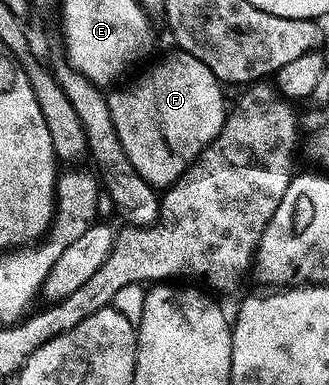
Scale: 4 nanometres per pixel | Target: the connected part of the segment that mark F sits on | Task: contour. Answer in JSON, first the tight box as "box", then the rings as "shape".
{"box":[108,52,226,188],"shape":[[[176,52],[149,70],[134,86],[108,95],[110,114],[129,161],[154,188],[168,188],[223,132],[226,87],[195,56]]]}

